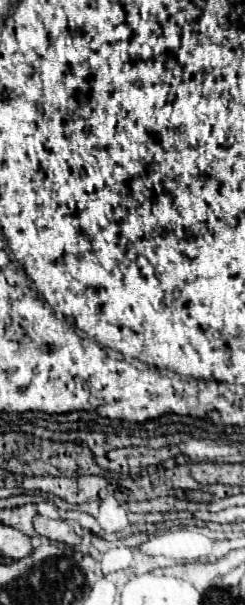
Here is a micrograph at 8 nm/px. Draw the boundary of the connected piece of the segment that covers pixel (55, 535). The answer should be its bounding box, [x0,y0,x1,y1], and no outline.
[33,515,81,545]

